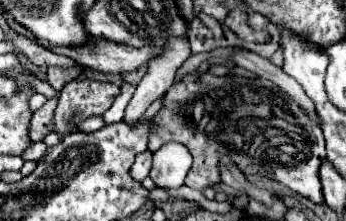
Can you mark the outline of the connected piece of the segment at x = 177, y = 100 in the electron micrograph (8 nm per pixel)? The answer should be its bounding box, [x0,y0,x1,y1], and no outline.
[149,71,325,205]

